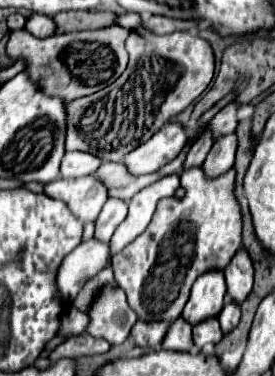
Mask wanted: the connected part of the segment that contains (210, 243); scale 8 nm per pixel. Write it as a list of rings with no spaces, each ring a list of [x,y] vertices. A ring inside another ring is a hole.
[[[201,165],[185,169],[181,173],[181,187],[187,191],[185,197],[181,201],[175,197],[161,199],[149,227],[113,257],[115,279],[139,319],[167,323],[177,319],[195,279],[211,269],[225,269],[237,253],[241,247],[243,215],[235,197],[235,177],[235,167],[219,177],[207,177]]]

